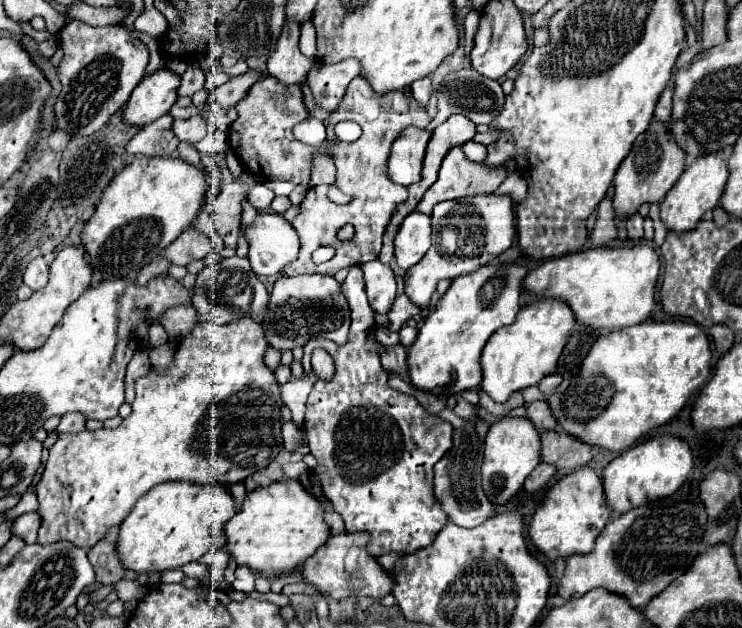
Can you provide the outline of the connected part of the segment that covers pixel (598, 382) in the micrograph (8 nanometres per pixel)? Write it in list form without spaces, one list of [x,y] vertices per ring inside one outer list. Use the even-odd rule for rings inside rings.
[[[647,320],[643,324],[609,332],[607,336],[597,338],[589,354],[585,356],[579,374],[561,382],[547,398],[547,404],[551,408],[551,414],[559,422],[559,428],[565,434],[589,446],[599,446],[611,452],[623,452],[637,444],[641,438],[645,438],[651,430],[667,424],[681,412],[687,400],[709,378],[709,360],[709,340],[697,324]]]

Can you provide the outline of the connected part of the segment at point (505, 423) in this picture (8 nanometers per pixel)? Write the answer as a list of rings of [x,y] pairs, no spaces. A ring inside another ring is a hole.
[[[505,416],[501,422],[489,428],[489,434],[485,440],[485,458],[481,466],[481,486],[487,498],[495,506],[505,506],[517,494],[517,490],[523,486],[529,472],[541,462],[539,448],[541,448],[539,432],[525,418]]]

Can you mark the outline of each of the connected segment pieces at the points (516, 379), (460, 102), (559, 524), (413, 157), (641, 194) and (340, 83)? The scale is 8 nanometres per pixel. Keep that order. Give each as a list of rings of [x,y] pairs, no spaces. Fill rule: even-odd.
[[[539,300],[521,308],[513,324],[499,328],[487,340],[481,354],[483,380],[479,384],[479,390],[489,394],[495,402],[507,402],[513,392],[537,386],[543,376],[555,372],[559,356],[573,326],[575,316],[565,302]]]
[[[471,68],[449,72],[445,76],[445,80],[441,82],[441,86],[437,88],[437,114],[429,122],[427,128],[433,130],[435,126],[445,122],[453,114],[463,114],[475,124],[489,124],[489,120],[493,120],[493,116],[497,116],[497,112],[501,112],[503,102],[505,102],[505,94],[497,80],[489,80]]]
[[[579,468],[559,478],[547,492],[545,502],[535,510],[529,522],[529,538],[549,560],[567,558],[573,554],[589,554],[595,536],[605,528],[609,520],[609,506],[605,504],[601,478],[593,468]]]
[[[407,126],[401,132],[401,136],[393,142],[393,150],[389,158],[389,176],[395,184],[409,186],[421,180],[423,156],[429,138],[431,138],[429,130]]]
[[[653,120],[651,126],[635,140],[629,156],[621,162],[615,174],[615,194],[613,194],[613,210],[617,218],[629,218],[639,212],[641,204],[655,204],[665,198],[665,194],[673,188],[679,176],[685,170],[685,152],[669,140],[669,132],[663,122]]]
[[[343,60],[337,64],[315,62],[307,76],[307,84],[313,92],[315,104],[327,112],[333,112],[339,106],[345,94],[345,88],[355,76],[359,76],[359,72],[361,70],[357,60]]]

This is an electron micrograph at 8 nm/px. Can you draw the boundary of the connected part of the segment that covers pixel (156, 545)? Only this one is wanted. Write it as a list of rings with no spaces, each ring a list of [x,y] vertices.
[[[159,484],[151,488],[149,494],[141,496],[133,506],[133,510],[121,522],[119,536],[115,542],[115,550],[121,560],[121,566],[123,570],[143,574],[143,572],[165,572],[201,560],[201,556],[207,554],[209,550],[225,546],[223,524],[233,514],[235,514],[235,500],[231,498],[225,486],[205,488],[201,484]]]

